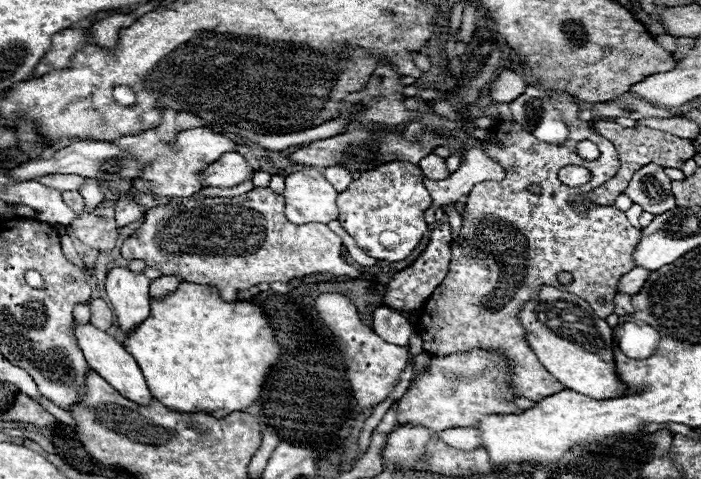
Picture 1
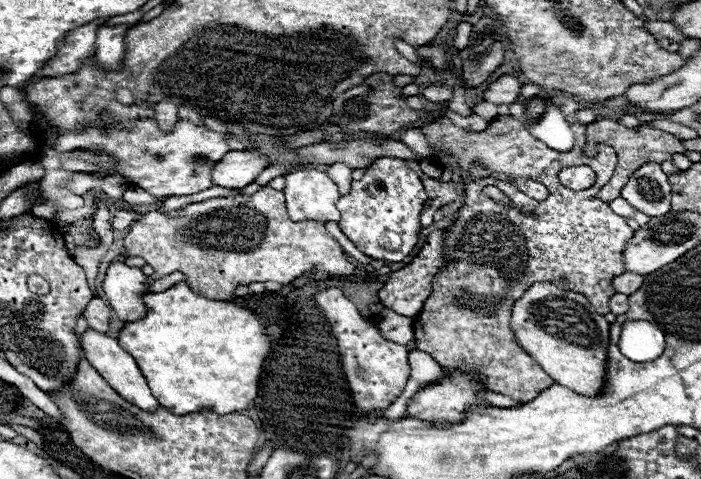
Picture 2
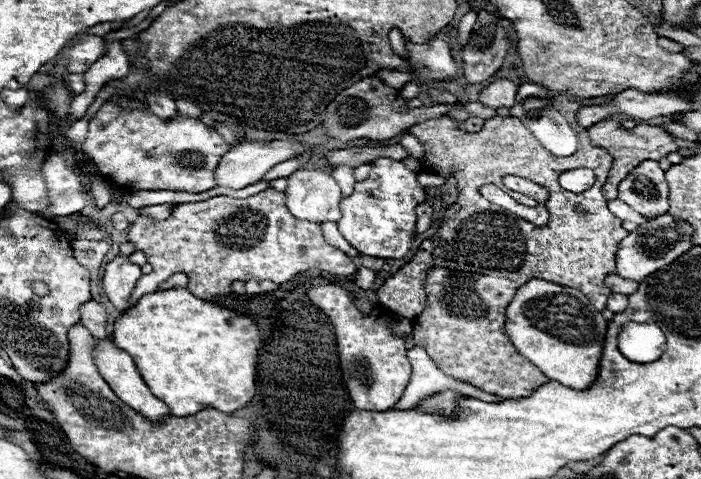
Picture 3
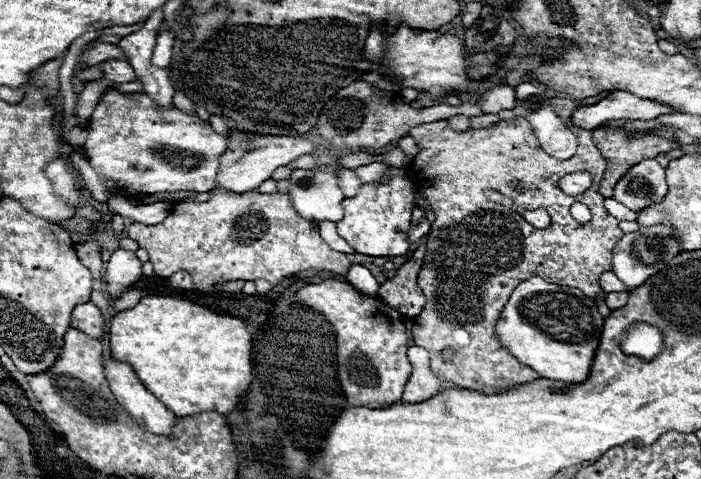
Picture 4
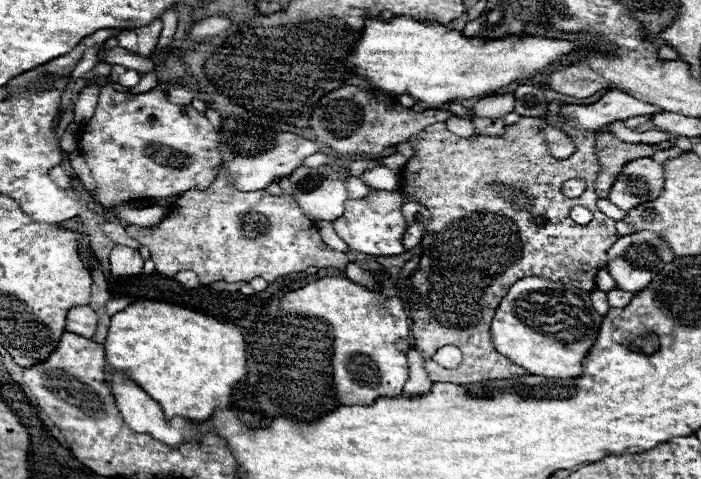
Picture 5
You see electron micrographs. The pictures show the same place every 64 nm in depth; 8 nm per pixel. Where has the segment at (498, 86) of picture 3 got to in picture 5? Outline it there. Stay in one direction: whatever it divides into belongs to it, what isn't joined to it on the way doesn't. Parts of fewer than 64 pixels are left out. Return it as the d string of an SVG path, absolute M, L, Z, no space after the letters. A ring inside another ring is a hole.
M512 92L484 96L474 106L474 114L484 116L484 118L502 118L504 114L508 114L512 110L514 110L514 94Z

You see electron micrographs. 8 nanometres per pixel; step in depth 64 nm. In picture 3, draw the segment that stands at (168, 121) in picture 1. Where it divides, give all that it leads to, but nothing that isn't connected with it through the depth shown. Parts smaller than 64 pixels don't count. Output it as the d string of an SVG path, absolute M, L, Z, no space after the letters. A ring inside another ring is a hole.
M160 90L160 92L152 92L148 94L148 104L150 104L150 110L162 118L162 120L172 120L172 116L176 116L176 104L174 100L170 98L168 92Z

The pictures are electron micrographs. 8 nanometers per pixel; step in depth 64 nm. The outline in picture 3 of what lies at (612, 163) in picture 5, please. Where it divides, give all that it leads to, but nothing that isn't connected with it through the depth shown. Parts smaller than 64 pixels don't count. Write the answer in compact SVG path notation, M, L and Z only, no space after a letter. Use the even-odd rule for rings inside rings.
M602 120L600 124L594 124L592 128L588 128L586 132L588 132L588 136L590 136L590 140L592 140L594 146L608 148L608 150L614 154L612 172L610 172L610 176L608 176L608 182L606 182L604 188L602 188L602 194L604 194L606 200L614 200L614 198L618 196L618 184L620 184L620 182L632 172L632 168L636 168L640 162L644 162L644 160L656 160L656 162L658 162L658 160L666 158L670 152L678 152L678 150L680 150L678 144L674 142L674 138L672 138L666 130L662 130L662 128L658 128L658 126L640 124L640 126L632 128L632 130L628 130L628 128L624 128L622 124L618 124L618 122L614 122L614 120Z

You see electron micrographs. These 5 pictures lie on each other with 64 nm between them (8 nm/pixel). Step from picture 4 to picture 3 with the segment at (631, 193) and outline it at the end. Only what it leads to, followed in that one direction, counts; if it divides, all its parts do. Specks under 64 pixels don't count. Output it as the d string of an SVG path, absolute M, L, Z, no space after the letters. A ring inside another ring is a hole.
M644 160L618 186L618 198L648 218L668 212L668 194L664 170L654 160Z

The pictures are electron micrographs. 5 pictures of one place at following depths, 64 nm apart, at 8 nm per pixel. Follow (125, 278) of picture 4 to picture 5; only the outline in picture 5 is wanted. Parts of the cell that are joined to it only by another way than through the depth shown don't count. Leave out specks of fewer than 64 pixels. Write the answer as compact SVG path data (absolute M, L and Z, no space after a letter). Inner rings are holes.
M114 246L110 254L110 274L114 278L126 278L136 276L142 272L144 260L140 258L138 250L132 250L128 246Z

